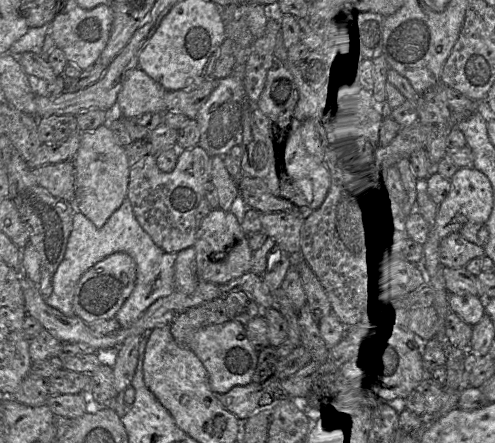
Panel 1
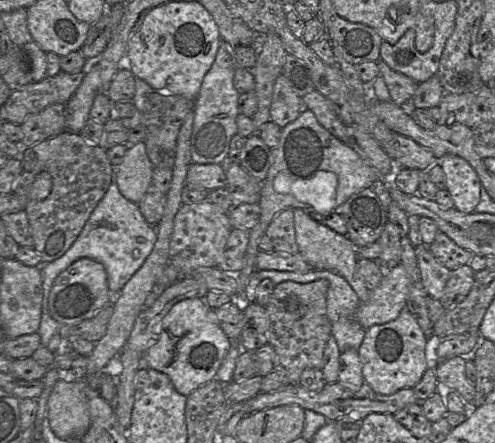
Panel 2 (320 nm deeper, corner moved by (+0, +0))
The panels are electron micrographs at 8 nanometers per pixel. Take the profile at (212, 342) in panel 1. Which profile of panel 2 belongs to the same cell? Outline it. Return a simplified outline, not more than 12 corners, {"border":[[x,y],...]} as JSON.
{"border":[[204,298],[177,302],[143,359],[189,396],[232,341]]}

